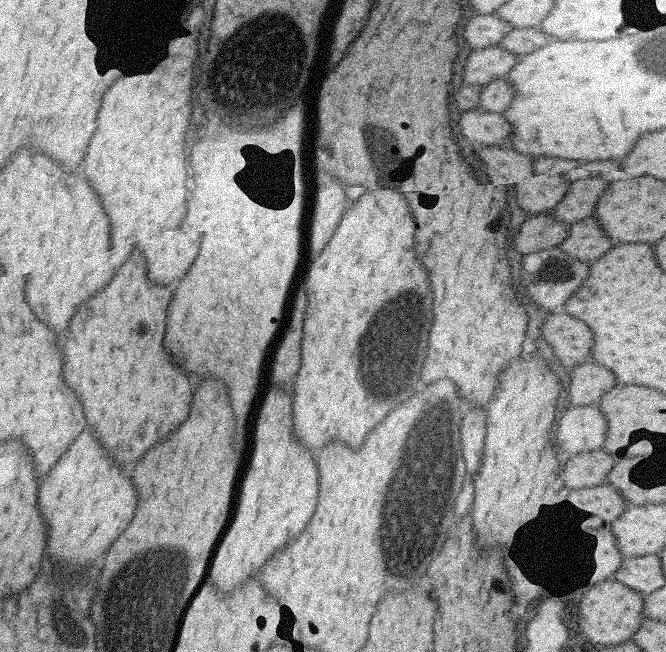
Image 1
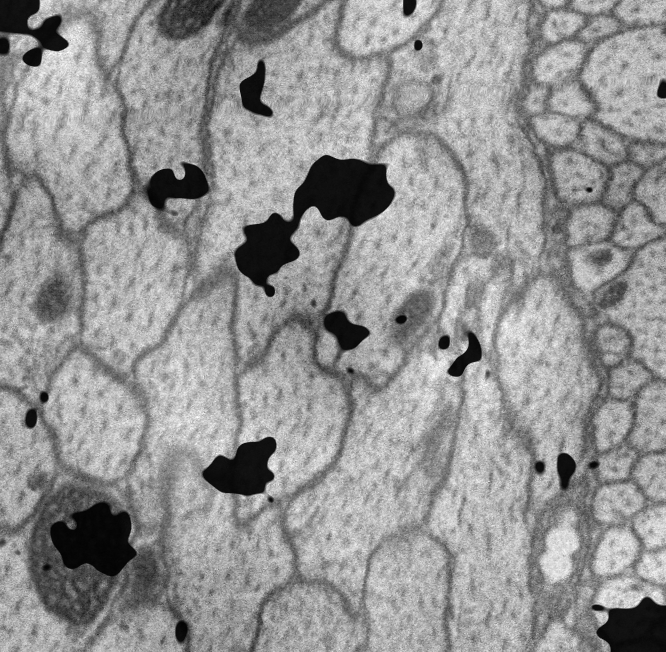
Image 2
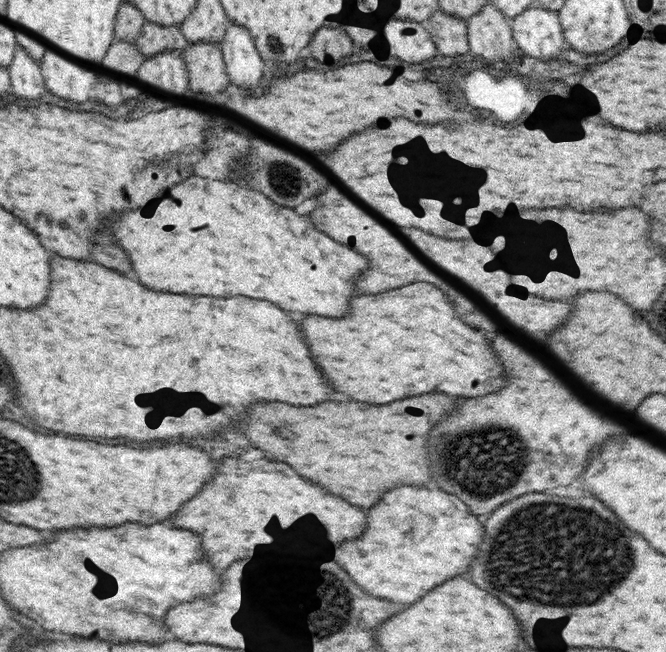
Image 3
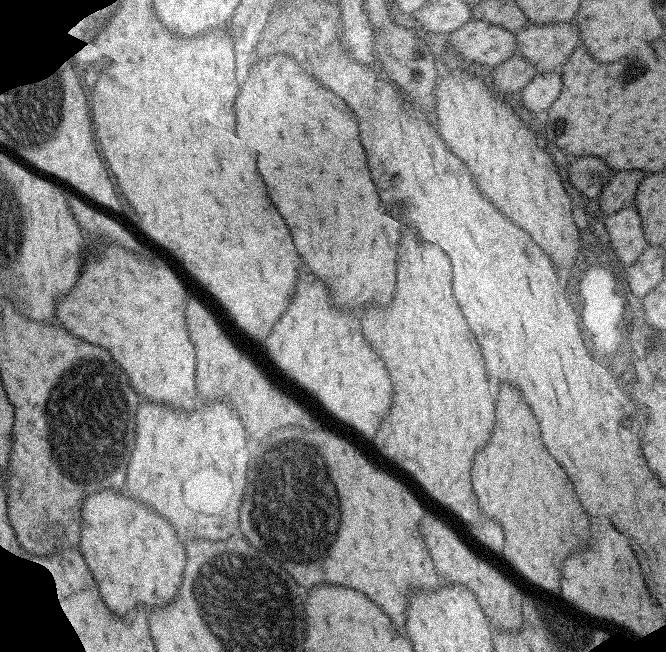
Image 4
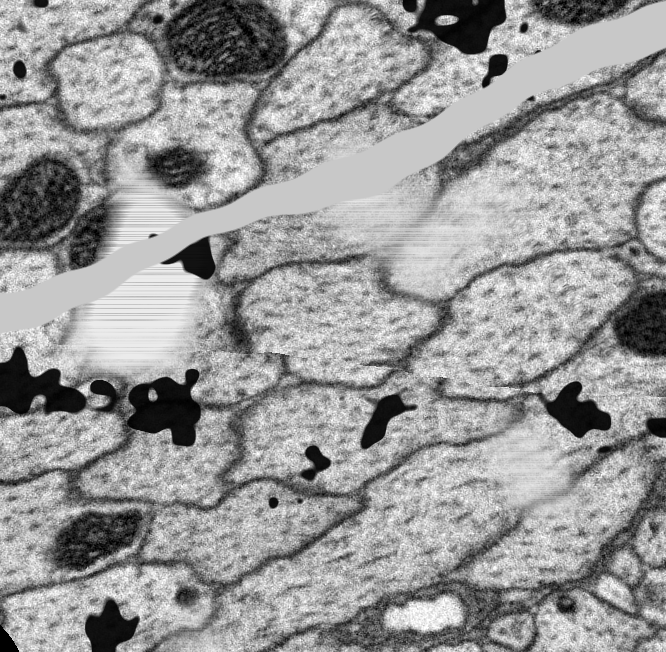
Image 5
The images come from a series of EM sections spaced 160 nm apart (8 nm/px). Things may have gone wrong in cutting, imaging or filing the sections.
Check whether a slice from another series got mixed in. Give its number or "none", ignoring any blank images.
none

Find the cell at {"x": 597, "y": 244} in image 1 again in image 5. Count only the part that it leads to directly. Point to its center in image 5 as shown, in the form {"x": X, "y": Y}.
{"x": 658, "y": 596}

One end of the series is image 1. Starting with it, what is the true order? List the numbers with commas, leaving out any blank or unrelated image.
1, 2, 3, 4, 5

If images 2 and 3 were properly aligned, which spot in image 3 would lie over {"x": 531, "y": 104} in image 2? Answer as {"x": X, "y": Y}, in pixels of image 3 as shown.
{"x": 111, "y": 124}

